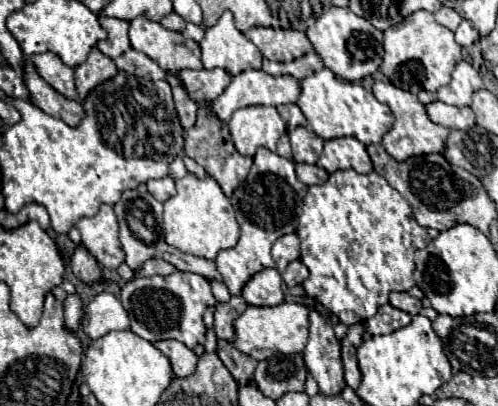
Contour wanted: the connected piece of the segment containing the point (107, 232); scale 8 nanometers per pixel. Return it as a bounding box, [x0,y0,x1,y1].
[77,204,125,268]

